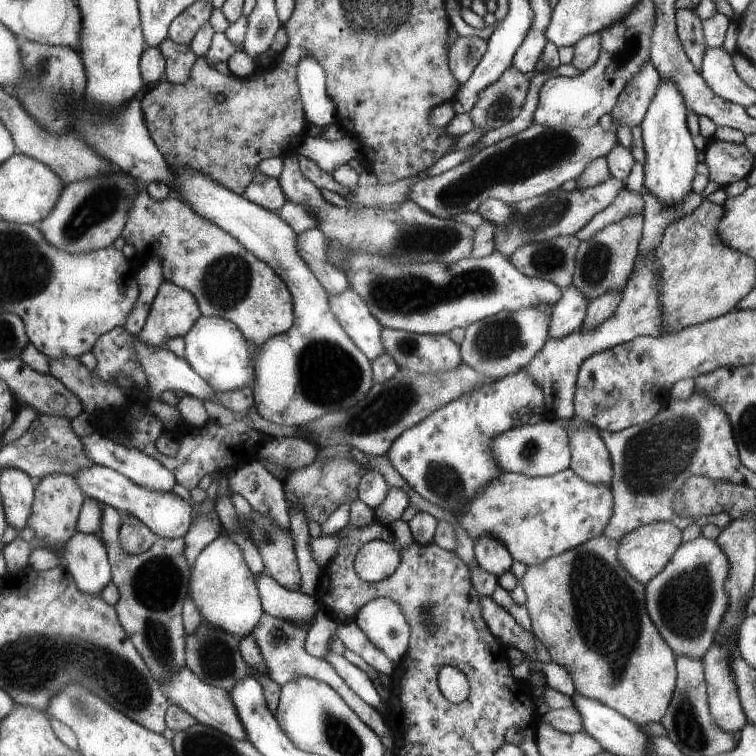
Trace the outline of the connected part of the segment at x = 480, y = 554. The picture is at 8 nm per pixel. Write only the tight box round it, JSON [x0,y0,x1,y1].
[473,532,514,577]

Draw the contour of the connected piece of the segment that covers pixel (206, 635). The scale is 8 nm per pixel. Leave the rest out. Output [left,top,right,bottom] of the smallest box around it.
[186,623,249,692]

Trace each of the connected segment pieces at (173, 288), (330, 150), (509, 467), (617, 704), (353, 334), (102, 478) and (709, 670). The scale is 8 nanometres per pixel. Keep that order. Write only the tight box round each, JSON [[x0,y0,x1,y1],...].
[[137,280,201,348],[296,134,359,174],[490,419,570,477],[519,534,677,726],[329,290,386,360],[74,464,193,539],[702,632,746,732]]

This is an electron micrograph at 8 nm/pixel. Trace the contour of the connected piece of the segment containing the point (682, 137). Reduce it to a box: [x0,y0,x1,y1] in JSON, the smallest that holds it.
[639,76,699,208]

